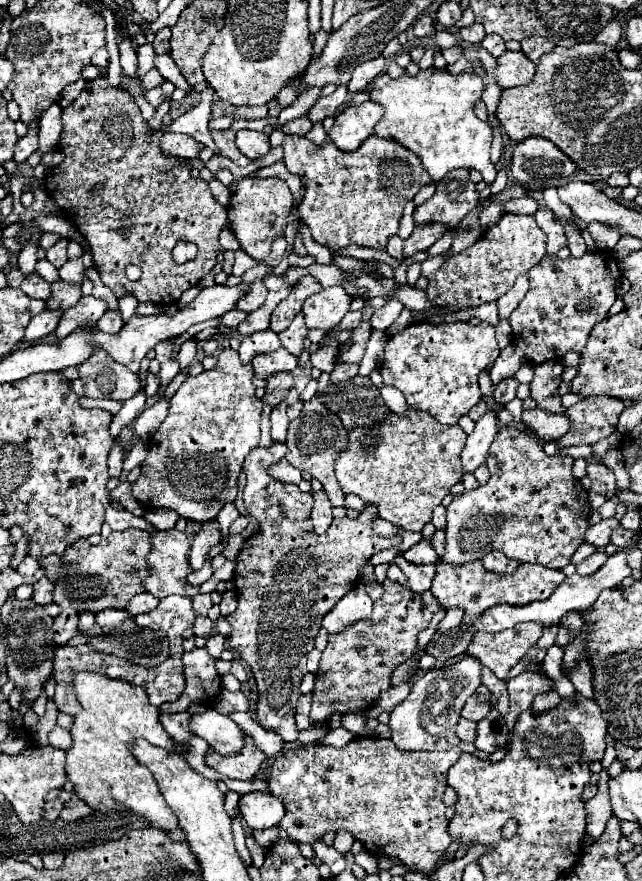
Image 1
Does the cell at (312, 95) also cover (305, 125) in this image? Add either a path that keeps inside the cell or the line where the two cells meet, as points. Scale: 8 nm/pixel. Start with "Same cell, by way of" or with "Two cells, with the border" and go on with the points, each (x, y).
Two cells, with the border (281, 127), (282, 125), (288, 123), (288, 121), (293, 121), (294, 119), (299, 119), (303, 116), (308, 116)

